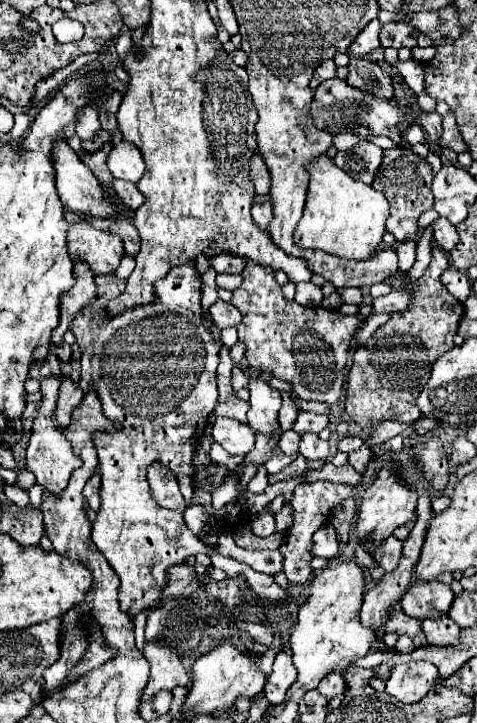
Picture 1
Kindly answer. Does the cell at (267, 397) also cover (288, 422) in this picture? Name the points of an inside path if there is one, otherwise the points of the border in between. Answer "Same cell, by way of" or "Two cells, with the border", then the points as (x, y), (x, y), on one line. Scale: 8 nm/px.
Two cells, with the border (280, 431), (281, 426), (278, 422), (278, 414), (283, 404), (281, 392)

